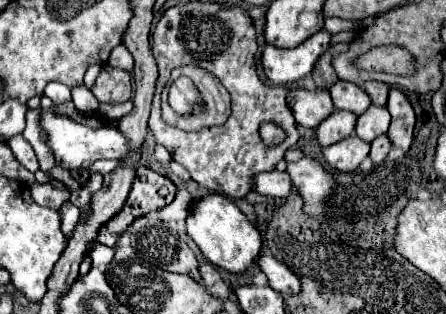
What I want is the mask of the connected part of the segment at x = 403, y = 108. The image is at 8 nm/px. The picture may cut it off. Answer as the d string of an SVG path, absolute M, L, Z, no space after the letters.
M390 89L390 97L388 97L388 103L386 103L386 109L392 115L390 129L388 129L386 135L392 139L392 145L400 147L402 151L408 151L410 143L412 143L414 123L416 123L412 105L408 103L408 99L406 99L406 95L402 91Z

